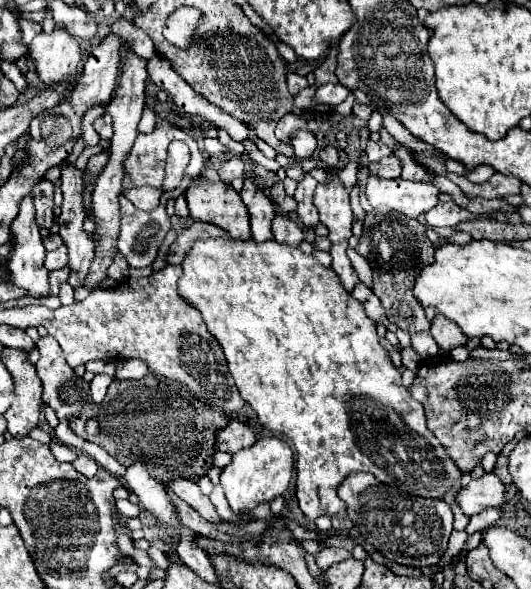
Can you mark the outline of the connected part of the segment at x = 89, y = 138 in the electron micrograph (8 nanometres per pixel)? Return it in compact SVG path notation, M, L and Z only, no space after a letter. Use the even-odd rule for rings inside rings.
M102 103L100 105L96 105L85 113L81 127L85 147L94 147L98 145L100 141L100 136L93 128L92 123L94 122L94 119L105 112L105 107L107 104L108 103Z

